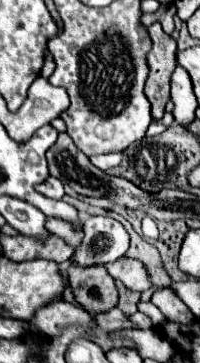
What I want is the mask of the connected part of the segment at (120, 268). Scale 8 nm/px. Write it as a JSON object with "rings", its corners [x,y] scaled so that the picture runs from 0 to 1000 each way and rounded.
{"rings":[[[610,708],[600,719],[540,725],[530,741],[540,741],[540,752],[570,769],[600,769],[660,802],[730,802],[730,796],[760,791],[760,780],[750,780],[750,769],[740,769],[710,725],[680,719],[680,713]]]}

